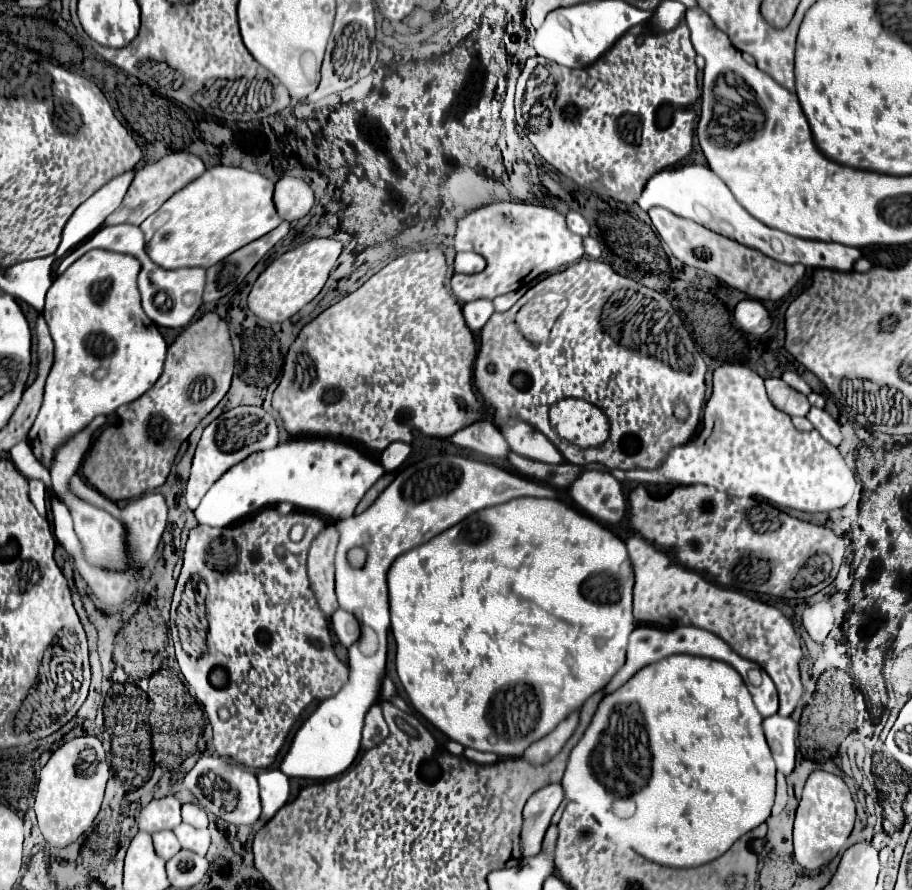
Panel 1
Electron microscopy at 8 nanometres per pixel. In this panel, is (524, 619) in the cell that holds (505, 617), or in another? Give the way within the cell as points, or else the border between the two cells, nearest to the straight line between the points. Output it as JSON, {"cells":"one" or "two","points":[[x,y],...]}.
{"cells":"one","points":[[520,608],[525,613]]}

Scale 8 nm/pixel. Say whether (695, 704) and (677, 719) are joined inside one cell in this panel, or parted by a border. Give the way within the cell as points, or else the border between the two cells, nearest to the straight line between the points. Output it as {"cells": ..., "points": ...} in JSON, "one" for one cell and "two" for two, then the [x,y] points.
{"cells":"one","points":[[691,718]]}

